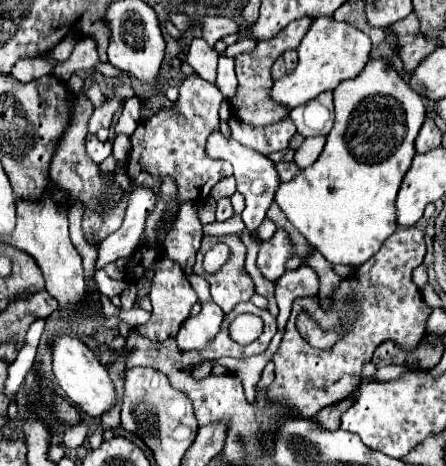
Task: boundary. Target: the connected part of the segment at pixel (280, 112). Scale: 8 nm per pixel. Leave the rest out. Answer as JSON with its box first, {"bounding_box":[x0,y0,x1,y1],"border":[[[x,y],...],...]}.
{"bounding_box":[229,19,311,127],"border":[[[301,19],[301,21],[293,21],[291,25],[287,25],[287,29],[283,29],[277,37],[273,37],[273,41],[261,41],[251,53],[241,53],[235,57],[235,73],[237,73],[237,91],[235,97],[229,101],[233,107],[233,115],[239,121],[251,123],[253,127],[265,127],[271,123],[277,123],[285,117],[289,117],[291,109],[285,105],[279,105],[277,101],[271,99],[271,87],[273,87],[273,79],[271,79],[271,67],[275,63],[275,59],[287,51],[287,49],[295,49],[301,41],[301,37],[307,33],[307,29],[311,27],[309,19]]]}

